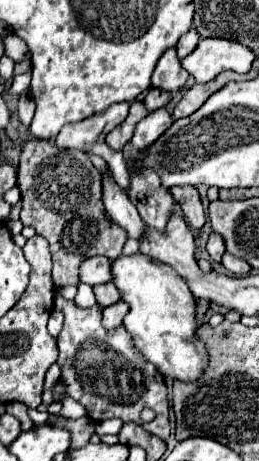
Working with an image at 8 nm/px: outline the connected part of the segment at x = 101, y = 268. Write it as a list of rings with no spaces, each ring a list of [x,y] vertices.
[[[89,257],[89,261],[81,265],[81,283],[99,285],[111,279],[111,259],[107,257]]]

